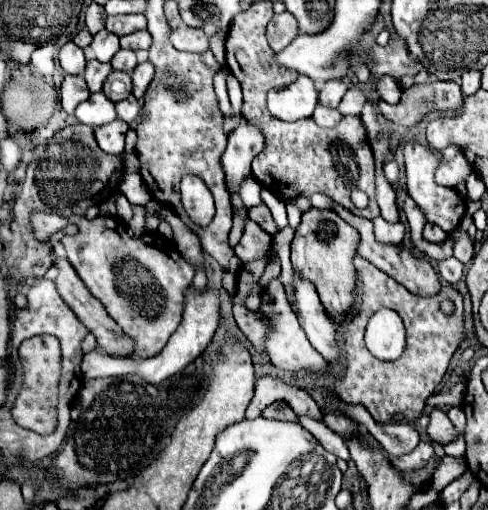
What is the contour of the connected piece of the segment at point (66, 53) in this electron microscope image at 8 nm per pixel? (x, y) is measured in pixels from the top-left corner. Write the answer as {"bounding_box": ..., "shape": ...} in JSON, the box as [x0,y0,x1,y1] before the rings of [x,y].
{"bounding_box":[59,41,87,75],"shape":[[[67,41],[59,51],[59,63],[61,63],[61,69],[69,75],[83,75],[87,61],[83,51],[75,47],[73,41]]]}

